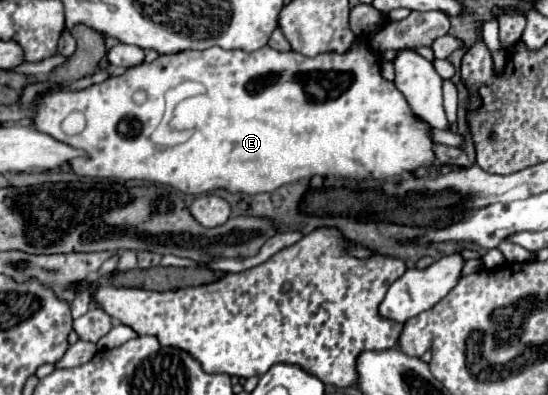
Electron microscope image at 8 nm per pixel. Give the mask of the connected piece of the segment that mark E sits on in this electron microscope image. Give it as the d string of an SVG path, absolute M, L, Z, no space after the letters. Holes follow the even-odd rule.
M360 37L358 45L344 53L344 55L338 55L338 53L326 53L326 55L318 55L318 57L306 57L306 55L300 55L296 51L288 51L288 53L280 53L272 47L262 47L258 51L242 51L242 49L232 49L232 51L226 51L226 49L220 49L220 47L210 47L210 49L204 49L204 51L182 51L182 53L176 53L176 55L160 55L156 61L152 63L144 63L144 65L138 65L138 67L132 67L128 69L124 75L118 75L118 77L108 77L106 81L98 83L98 85L92 85L92 87L86 87L86 89L80 89L80 91L70 91L68 87L64 85L56 85L54 89L48 89L40 95L36 95L36 103L34 103L34 109L32 109L32 125L34 129L62 141L62 143L68 143L70 147L74 149L84 149L86 151L86 157L78 157L78 161L74 161L74 165L70 165L72 173L76 175L82 175L82 177L112 177L112 179L140 179L140 181L150 181L150 183L162 183L162 185L170 185L182 193L188 193L188 195L200 195L200 193L208 193L208 191L214 191L214 189L228 189L232 193L264 193L264 191L274 191L282 185L288 185L288 183L294 183L298 179L304 179L304 177L314 177L314 175L342 175L342 177L354 177L354 179L364 179L364 177L376 177L376 179L388 179L388 181L398 181L402 173L414 173L416 169L434 169L434 165L430 163L434 159L430 147L432 147L432 139L428 137L428 123L420 123L416 121L416 117L412 115L404 95L396 89L394 83L386 81L382 75L380 75L380 63L378 63L378 53L368 45L366 37ZM182 81L198 81L206 87L206 95L210 97L210 101L214 101L216 105L210 107L208 111L208 123L196 123L194 125L194 133L188 141L184 141L182 145L176 145L176 147L160 147L160 145L154 145L150 135L156 131L160 119L162 119L162 113L164 113L164 93L170 89L170 87L176 87L178 83ZM138 91L144 91L146 93L146 101L142 103L136 103L134 101L134 93ZM72 111L82 111L86 115L86 129L80 133L80 135L64 135L60 125L62 121L66 119L66 115L70 115Z

